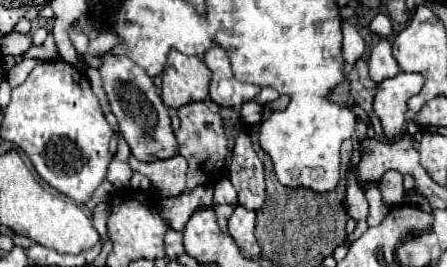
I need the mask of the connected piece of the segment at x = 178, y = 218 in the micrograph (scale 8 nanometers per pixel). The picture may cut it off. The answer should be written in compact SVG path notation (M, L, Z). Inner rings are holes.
M199 185L199 189L193 189L191 193L181 193L179 197L163 197L159 205L161 205L161 217L175 231L181 231L197 207L213 205L213 187Z

